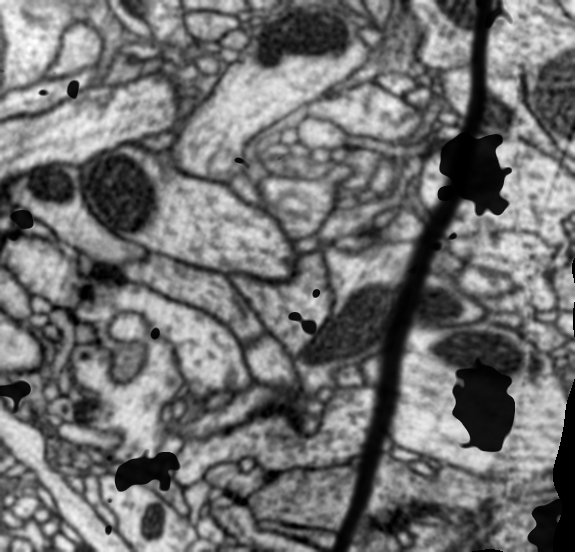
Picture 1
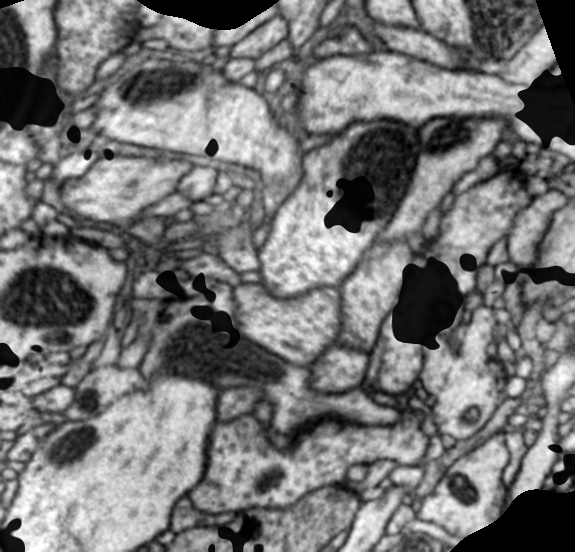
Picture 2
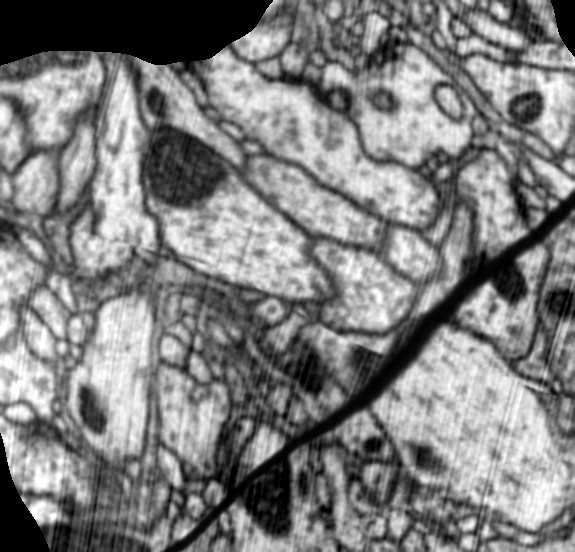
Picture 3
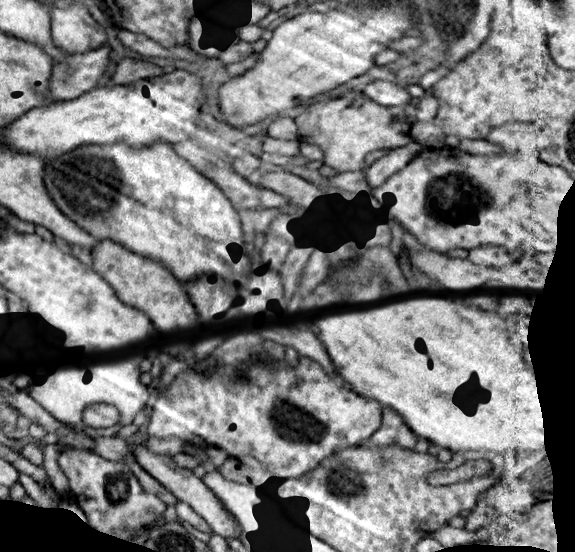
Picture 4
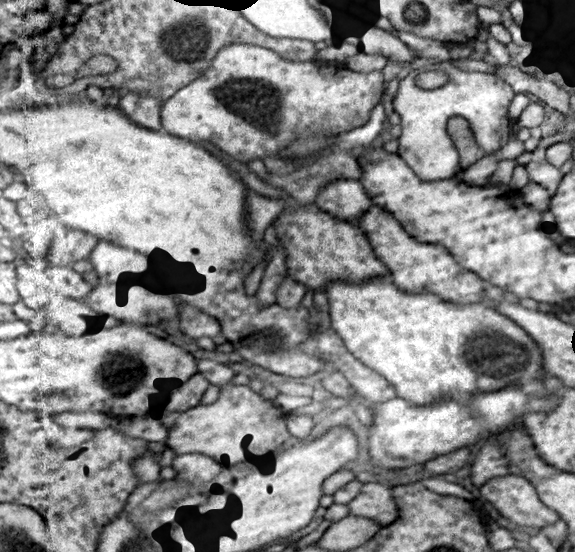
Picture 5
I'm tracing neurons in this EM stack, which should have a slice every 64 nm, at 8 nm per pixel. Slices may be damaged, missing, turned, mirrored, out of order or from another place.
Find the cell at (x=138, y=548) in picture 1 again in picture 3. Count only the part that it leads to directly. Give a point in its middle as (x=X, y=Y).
(x=538, y=100)

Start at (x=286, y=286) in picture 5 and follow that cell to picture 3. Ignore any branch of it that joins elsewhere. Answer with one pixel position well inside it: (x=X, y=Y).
(x=271, y=311)

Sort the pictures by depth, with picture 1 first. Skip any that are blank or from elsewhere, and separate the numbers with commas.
1, 2, 3, 4, 5

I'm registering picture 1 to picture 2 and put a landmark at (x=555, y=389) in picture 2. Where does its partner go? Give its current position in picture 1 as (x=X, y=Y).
(x=29, y=446)

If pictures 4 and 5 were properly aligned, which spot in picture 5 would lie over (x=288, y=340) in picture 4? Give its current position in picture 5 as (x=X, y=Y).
(x=258, y=172)

